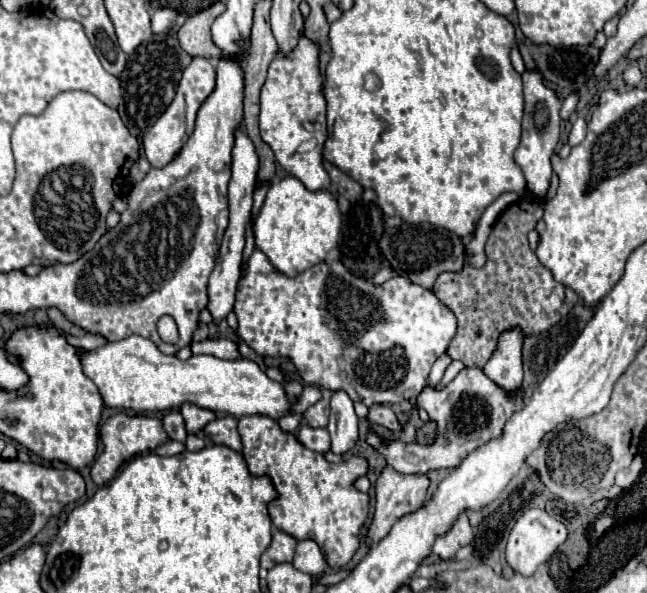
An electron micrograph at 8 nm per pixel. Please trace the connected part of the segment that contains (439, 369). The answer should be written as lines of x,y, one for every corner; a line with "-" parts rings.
444,352
444,354
434,362
434,366
432,366
432,370
430,370
430,376
428,376
428,384
430,384
430,386
436,386
436,384
442,380
442,376
444,376
446,368
450,366
450,362
452,362
452,358
450,358
448,352

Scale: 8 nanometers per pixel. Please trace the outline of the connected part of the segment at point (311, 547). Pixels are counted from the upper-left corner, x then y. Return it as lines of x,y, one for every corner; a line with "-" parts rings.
300,540
296,546
296,554
294,554
294,562
292,562
298,570
306,572
306,574
320,574
324,572
326,560
322,556
320,546
314,540

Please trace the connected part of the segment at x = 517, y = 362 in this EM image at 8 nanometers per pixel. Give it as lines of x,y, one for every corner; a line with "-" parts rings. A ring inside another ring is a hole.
510,328
498,336
498,346
484,366
484,372
504,390
514,392
522,386
522,330

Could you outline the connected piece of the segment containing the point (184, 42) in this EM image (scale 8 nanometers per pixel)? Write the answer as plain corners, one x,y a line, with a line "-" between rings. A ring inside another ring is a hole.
222,2
212,4
210,8
190,16
184,26
178,32
178,40
180,46
190,54
190,56
202,56
208,60
218,60
220,58
220,48
214,44
210,28
212,22
216,20
216,16
220,16
226,10
226,6

